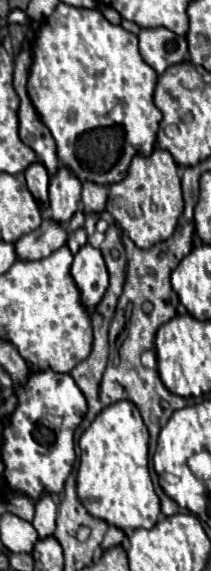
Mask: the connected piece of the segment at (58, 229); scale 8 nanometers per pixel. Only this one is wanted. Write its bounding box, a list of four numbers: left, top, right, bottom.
[16,218,68,260]

